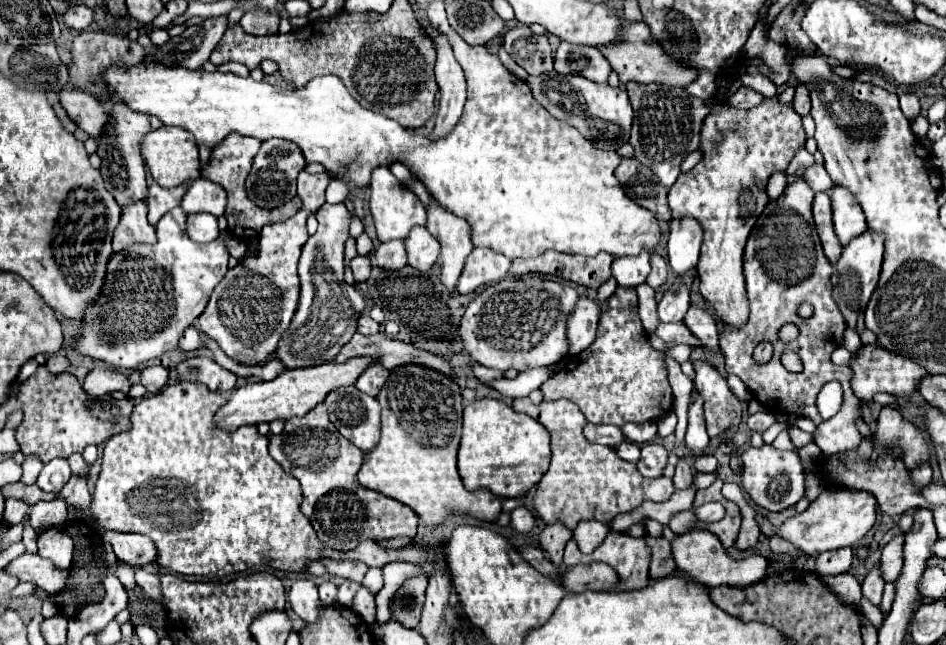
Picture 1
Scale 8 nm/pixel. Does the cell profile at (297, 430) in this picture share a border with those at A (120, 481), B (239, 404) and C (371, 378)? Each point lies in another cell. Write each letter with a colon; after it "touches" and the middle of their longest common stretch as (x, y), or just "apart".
A: touches (301, 510)
B: touches (302, 415)
C: apart

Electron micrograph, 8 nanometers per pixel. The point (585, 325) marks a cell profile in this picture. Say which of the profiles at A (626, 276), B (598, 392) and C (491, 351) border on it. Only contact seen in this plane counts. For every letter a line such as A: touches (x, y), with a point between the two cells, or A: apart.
A: apart
B: touches (595, 334)
C: touches (567, 324)

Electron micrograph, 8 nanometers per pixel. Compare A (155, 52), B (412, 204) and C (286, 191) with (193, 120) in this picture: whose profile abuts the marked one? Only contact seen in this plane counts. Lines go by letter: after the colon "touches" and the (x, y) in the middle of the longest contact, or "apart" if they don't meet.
A: touches (173, 66)
B: touches (373, 170)
C: touches (293, 143)

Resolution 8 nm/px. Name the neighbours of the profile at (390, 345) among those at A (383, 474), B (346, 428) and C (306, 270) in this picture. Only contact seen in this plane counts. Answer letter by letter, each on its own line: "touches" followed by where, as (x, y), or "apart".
A: touches (423, 366)
B: apart
C: touches (344, 345)

